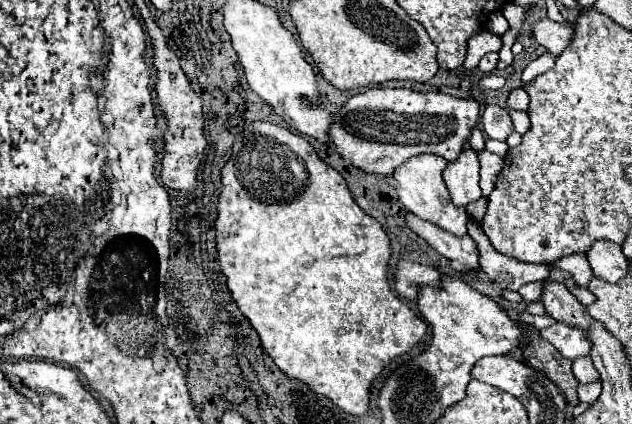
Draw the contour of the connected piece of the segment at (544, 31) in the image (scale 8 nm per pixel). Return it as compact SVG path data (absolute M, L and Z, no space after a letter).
M540 19L532 27L532 37L536 39L538 45L542 45L546 49L546 53L558 55L570 43L572 31L574 31L574 27L568 23L556 23L550 19Z

